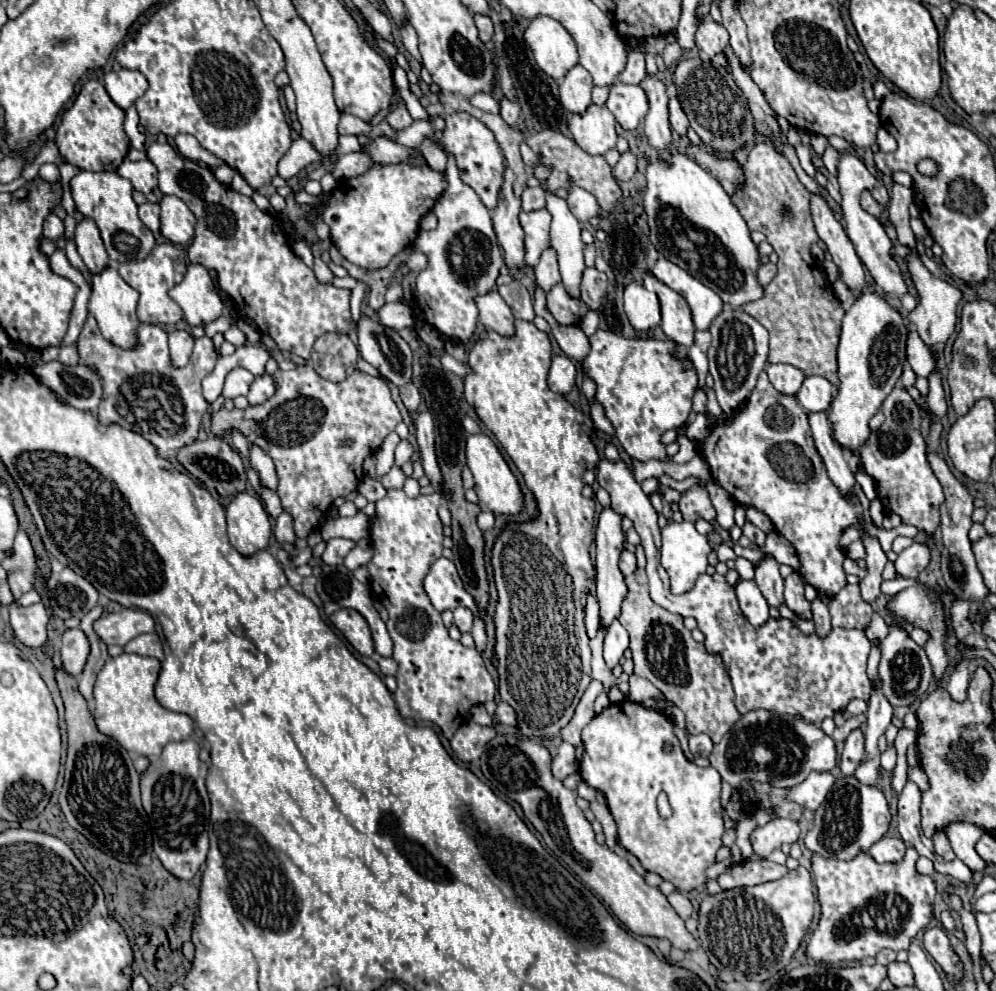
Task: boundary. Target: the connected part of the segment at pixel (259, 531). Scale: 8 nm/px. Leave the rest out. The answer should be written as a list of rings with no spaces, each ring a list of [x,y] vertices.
[[[246,491],[234,495],[226,507],[226,523],[230,543],[242,555],[254,555],[256,551],[268,547],[272,523],[258,497]]]

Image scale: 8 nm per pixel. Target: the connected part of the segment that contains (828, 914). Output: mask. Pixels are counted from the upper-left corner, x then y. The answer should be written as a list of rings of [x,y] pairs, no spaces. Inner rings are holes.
[[[913,847],[907,848],[902,863],[882,863],[882,865],[872,861],[868,853],[860,853],[852,861],[836,861],[832,857],[814,854],[811,858],[812,875],[818,890],[817,900],[822,907],[822,917],[810,937],[806,957],[820,965],[836,965],[842,961],[862,961],[866,957],[876,957],[886,947],[892,951],[908,949],[918,931],[926,929],[934,919],[932,907],[936,897],[936,885],[932,877],[920,875],[914,869],[914,863],[918,858],[919,855]],[[874,899],[884,899],[886,905],[890,903],[890,907],[898,909],[900,931],[896,935],[880,933],[878,929],[852,929],[850,925],[846,925],[846,919],[850,919],[858,907],[864,907]]]

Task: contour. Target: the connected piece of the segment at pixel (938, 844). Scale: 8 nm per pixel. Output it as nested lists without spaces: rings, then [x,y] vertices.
[[[936,833],[932,841],[934,841],[934,851],[936,851],[942,859],[946,859],[946,861],[954,861],[954,859],[956,859],[956,855],[954,855],[950,843],[948,843],[948,837],[946,837],[944,833]]]

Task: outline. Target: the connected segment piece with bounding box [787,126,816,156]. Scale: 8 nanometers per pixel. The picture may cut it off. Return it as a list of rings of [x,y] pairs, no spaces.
[[[790,126],[787,134],[787,139],[788,142],[794,146],[796,143],[799,143],[802,141],[803,143],[806,143],[810,149],[810,153],[812,156],[816,156],[813,147],[810,143],[810,134],[809,133],[804,133],[804,131],[798,131],[795,127]]]

